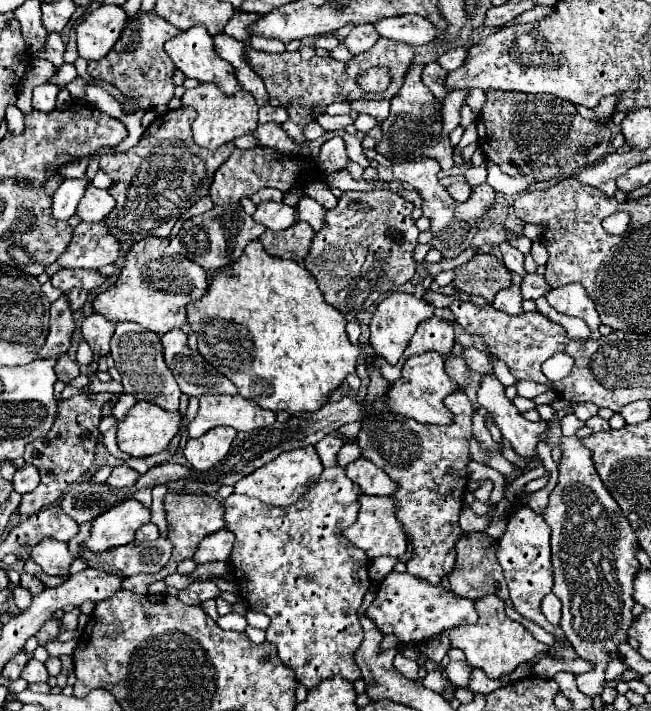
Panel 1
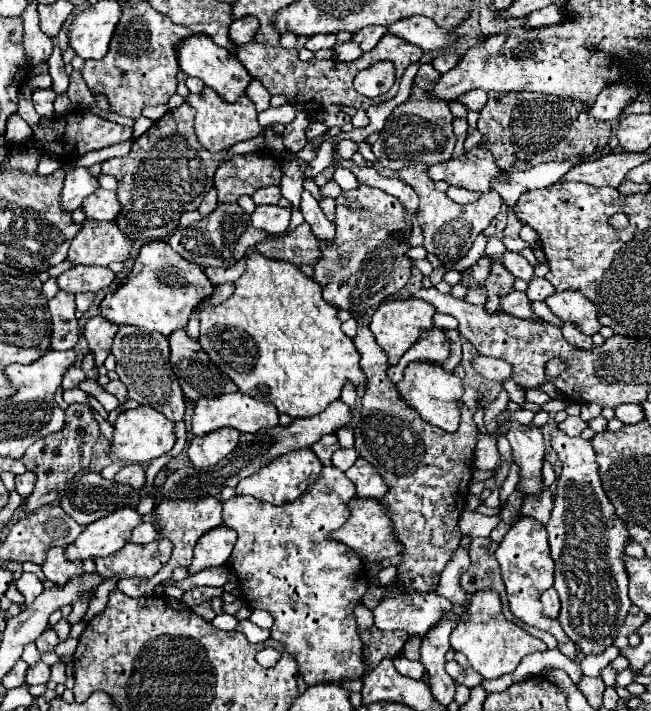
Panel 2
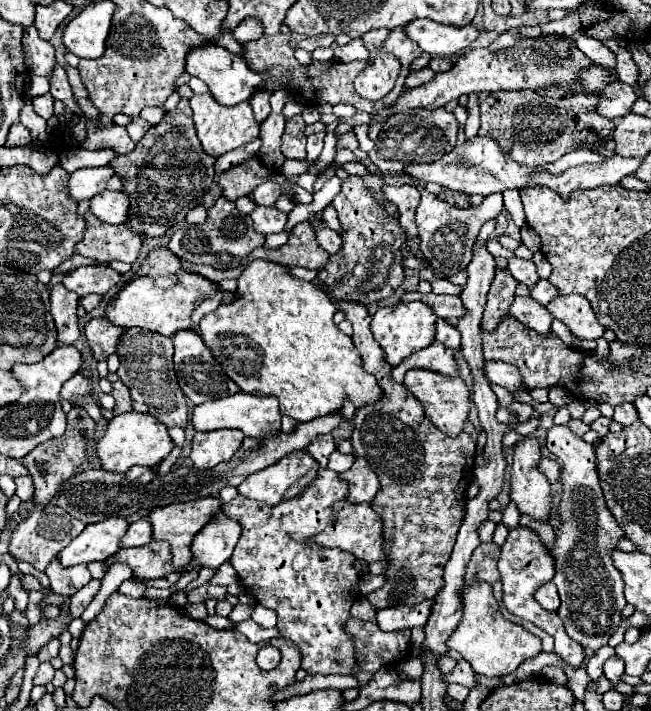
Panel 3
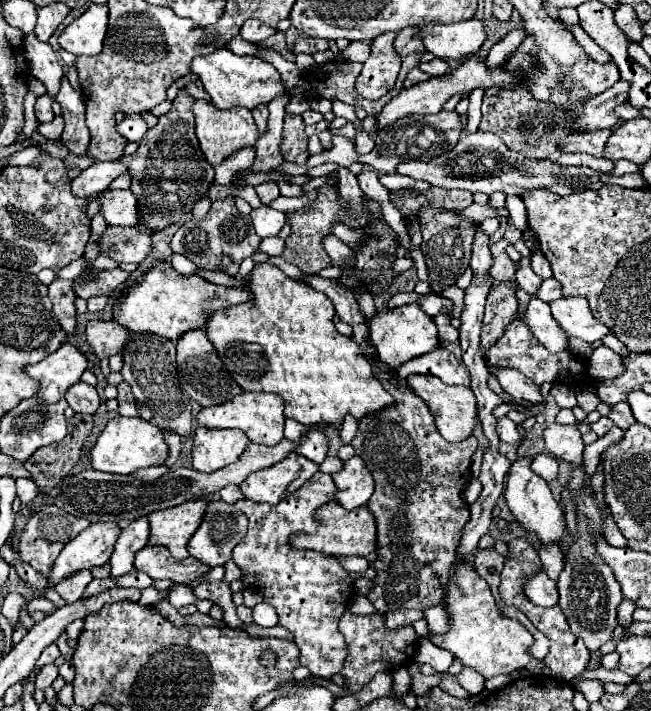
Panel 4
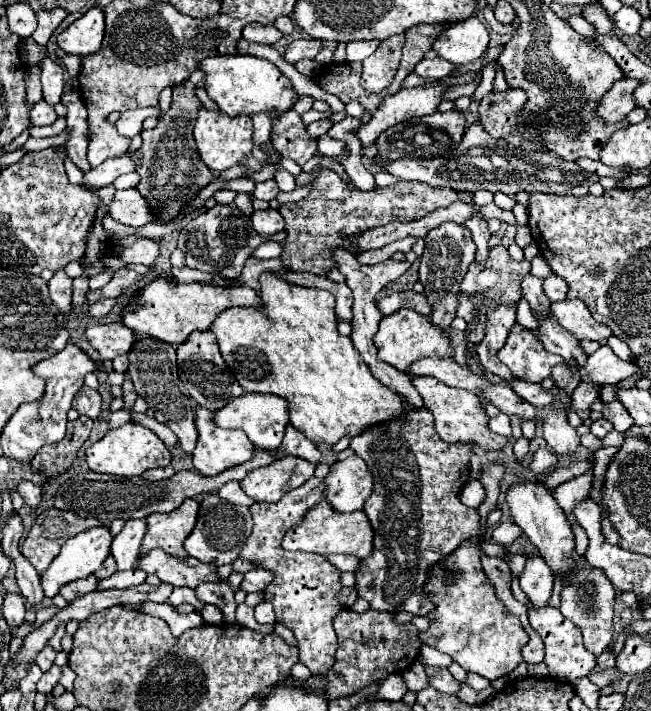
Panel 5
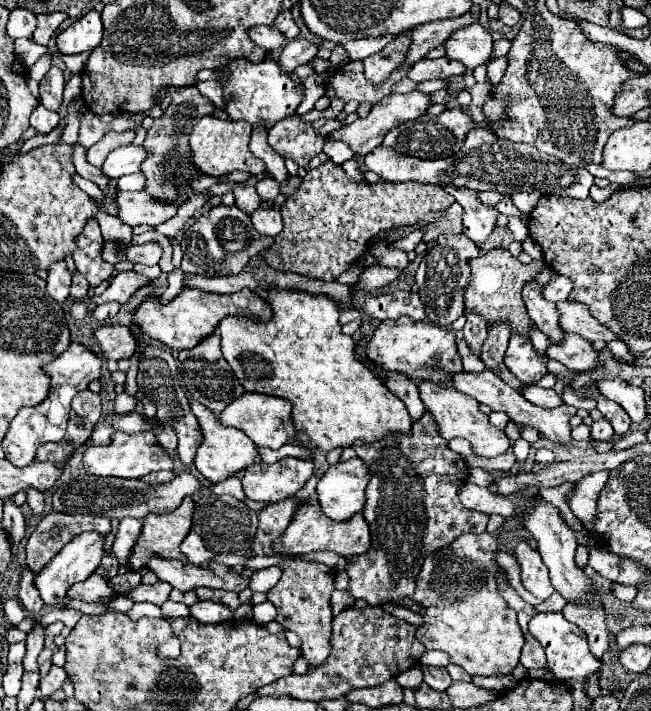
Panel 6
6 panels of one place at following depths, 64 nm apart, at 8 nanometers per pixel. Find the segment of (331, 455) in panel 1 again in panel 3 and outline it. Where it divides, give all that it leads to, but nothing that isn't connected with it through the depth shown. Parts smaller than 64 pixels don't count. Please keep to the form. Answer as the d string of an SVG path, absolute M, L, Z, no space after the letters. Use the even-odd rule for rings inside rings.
M320 434L316 436L316 440L310 442L310 446L306 448L306 452L324 468L328 464L328 456L336 450L332 434Z

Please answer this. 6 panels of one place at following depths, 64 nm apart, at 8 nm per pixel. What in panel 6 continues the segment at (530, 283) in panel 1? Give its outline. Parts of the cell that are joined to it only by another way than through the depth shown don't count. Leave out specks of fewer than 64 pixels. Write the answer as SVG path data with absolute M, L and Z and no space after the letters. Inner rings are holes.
M552 274L550 282L546 284L544 288L544 298L548 302L564 302L572 290L572 280L566 278L566 276L560 276L560 274Z

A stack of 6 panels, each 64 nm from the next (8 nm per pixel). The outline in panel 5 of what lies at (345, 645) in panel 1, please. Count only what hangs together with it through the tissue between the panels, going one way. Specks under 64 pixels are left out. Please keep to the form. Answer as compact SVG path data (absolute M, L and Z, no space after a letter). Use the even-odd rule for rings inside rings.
M322 478L308 480L308 484L288 492L282 500L274 504L256 502L250 512L254 518L254 530L242 548L242 560L258 562L260 568L266 568L276 574L276 580L270 582L264 590L268 602L272 602L276 610L276 622L288 626L298 638L300 662L310 668L312 674L326 672L332 666L336 654L336 632L332 628L334 616L340 612L340 604L336 594L340 592L340 572L320 554L308 552L286 552L282 548L282 538L288 528L300 524L304 520L304 512L324 500L324 484Z

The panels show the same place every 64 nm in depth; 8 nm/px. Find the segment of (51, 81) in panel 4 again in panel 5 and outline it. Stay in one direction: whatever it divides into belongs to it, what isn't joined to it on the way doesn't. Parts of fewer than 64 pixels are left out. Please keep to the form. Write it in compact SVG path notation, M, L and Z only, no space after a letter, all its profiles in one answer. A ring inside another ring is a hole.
M44 58L42 62L42 95L43 99L54 106L60 102L61 95L64 92L64 70L58 66L54 60Z

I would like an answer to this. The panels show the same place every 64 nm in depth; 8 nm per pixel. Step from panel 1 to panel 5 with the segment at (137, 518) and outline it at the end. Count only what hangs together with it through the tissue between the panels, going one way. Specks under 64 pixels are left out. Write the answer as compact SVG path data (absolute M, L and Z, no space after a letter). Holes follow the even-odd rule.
M108 526L90 528L90 530L84 530L84 532L76 534L74 538L66 540L60 554L52 560L52 564L40 576L44 596L54 598L60 592L62 586L66 586L66 584L70 584L74 580L82 580L82 578L90 576L92 572L96 572L102 566L102 562L106 560L106 556L110 554L110 542L112 542L112 534L110 534Z

